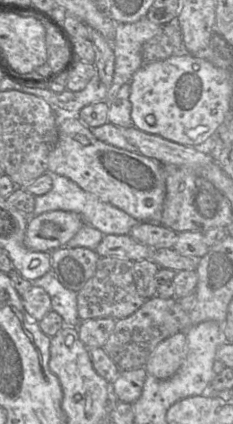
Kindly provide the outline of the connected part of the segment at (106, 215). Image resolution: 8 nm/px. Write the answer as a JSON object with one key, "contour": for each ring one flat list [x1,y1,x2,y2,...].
{"contour":[[55,173,50,174,52,176,52,188,44,195,35,196,35,207,32,216,56,210,74,212,81,217,84,223,98,229,104,235,129,235,131,229,140,223,126,212,83,190,72,180]]}

